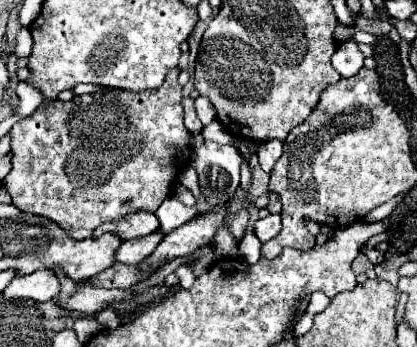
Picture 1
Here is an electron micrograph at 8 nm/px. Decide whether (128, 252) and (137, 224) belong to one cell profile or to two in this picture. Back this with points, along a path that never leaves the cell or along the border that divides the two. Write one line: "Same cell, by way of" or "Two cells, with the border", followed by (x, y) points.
Two cells, with the border (123, 241), (132, 240), (132, 238), (141, 238), (144, 236), (149, 236), (157, 230)

